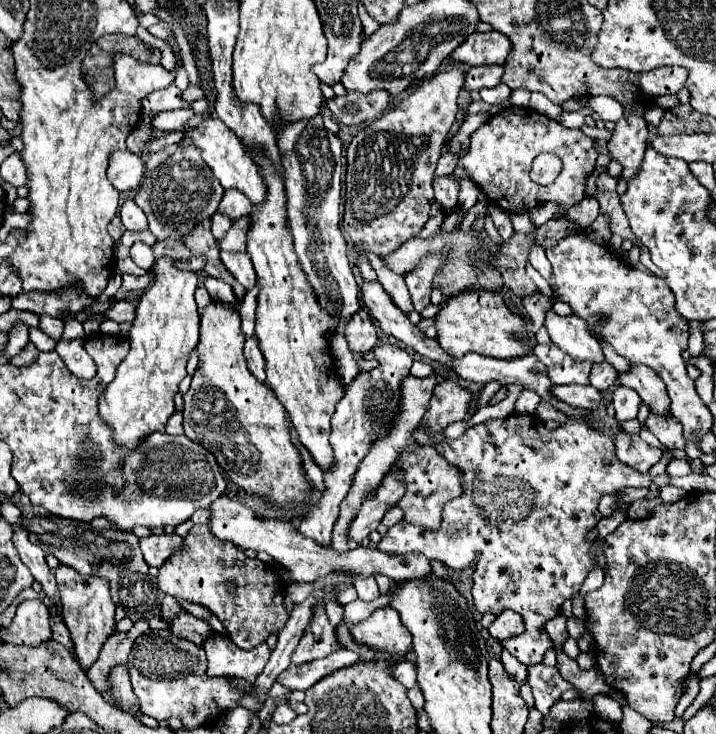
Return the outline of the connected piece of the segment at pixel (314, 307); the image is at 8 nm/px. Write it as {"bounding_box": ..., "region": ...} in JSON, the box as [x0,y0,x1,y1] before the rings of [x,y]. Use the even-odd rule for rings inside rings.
{"bounding_box":[246,154,344,472],"region":[[[256,154],[256,164],[260,166],[260,172],[268,184],[268,198],[252,208],[252,228],[248,232],[248,248],[246,252],[252,258],[254,270],[258,274],[258,282],[262,284],[262,290],[258,294],[258,310],[256,310],[256,336],[260,340],[260,350],[266,358],[266,384],[272,388],[280,404],[286,408],[290,422],[298,434],[298,440],[306,450],[312,454],[316,466],[322,472],[328,472],[332,468],[332,446],[330,446],[330,420],[332,412],[338,404],[338,400],[344,396],[344,384],[338,378],[336,364],[330,352],[330,334],[336,332],[338,320],[326,314],[314,296],[312,286],[306,280],[306,274],[302,272],[296,254],[292,252],[292,234],[286,228],[286,194],[280,176],[272,170],[274,166],[266,160],[266,156]]]}

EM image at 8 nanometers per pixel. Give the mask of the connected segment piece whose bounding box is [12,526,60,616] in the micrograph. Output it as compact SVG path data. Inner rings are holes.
M14 526L12 542L14 542L22 562L30 568L32 576L40 582L44 594L54 600L54 606L50 608L50 616L60 616L60 592L56 588L56 578L44 560L44 550L38 544L32 544L28 540L28 532L20 526Z

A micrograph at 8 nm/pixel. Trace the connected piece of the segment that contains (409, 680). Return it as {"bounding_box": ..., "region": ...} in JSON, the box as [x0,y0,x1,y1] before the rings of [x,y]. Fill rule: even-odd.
{"bounding_box":[394,660,416,690],"region":[[[402,660],[396,668],[394,668],[394,674],[398,676],[398,680],[410,690],[416,686],[416,666],[408,660]]]}

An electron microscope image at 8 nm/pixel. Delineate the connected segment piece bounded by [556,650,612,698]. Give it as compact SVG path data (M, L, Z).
M556 652L558 656L558 670L564 680L568 680L584 698L594 698L598 694L608 694L612 688L604 684L604 676L600 676L598 668L582 670L576 660L568 658L564 652Z

